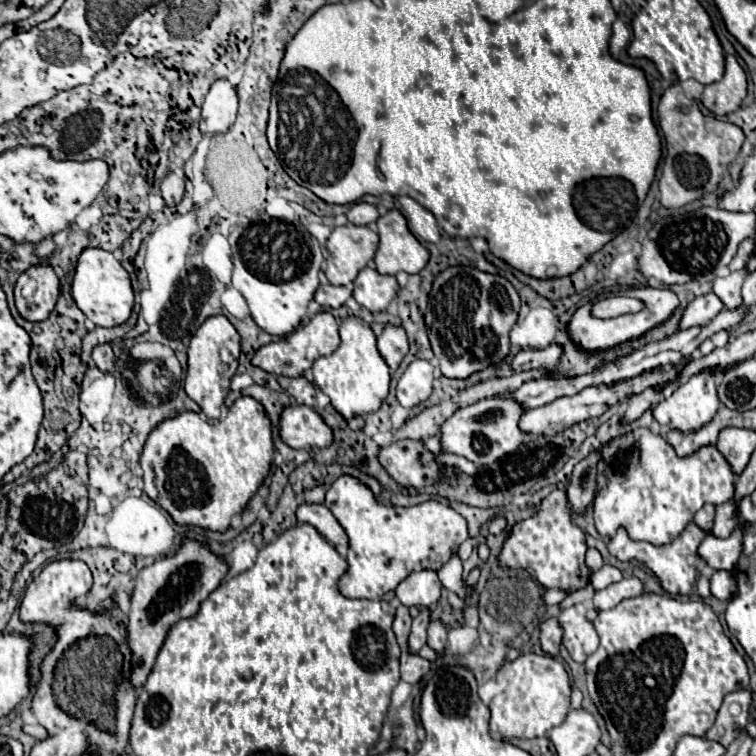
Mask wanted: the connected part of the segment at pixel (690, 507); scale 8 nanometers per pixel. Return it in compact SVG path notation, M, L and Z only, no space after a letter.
M634 429L608 441L602 447L602 453L604 459L598 465L600 493L594 499L594 523L598 533L606 539L610 539L618 527L626 527L628 535L636 541L666 545L682 533L686 523L692 521L694 513L702 509L704 503L722 505L734 497L736 477L716 447L702 447L702 451L696 451L690 459L678 459L674 449L660 435L652 435L648 429Z

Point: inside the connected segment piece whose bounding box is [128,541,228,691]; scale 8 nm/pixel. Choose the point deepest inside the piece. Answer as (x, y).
(166, 591)

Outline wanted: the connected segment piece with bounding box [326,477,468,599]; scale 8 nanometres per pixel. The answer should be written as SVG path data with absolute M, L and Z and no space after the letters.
M340 477L332 483L332 487L326 493L326 507L332 511L332 515L340 521L340 525L346 529L350 537L350 549L348 549L348 571L340 579L340 591L346 597L364 597L364 599L378 599L388 591L394 591L396 585L412 571L432 569L438 571L456 551L462 541L468 539L468 527L466 519L456 513L452 507L442 505L438 501L426 501L414 507L386 507L380 505L372 491L358 483L354 477Z

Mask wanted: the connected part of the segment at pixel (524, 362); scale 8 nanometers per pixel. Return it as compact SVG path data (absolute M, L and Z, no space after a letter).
M550 345L546 349L530 349L530 351L520 351L512 359L512 369L516 373L520 371L530 371L538 367L556 367L558 359L562 357L562 345Z

